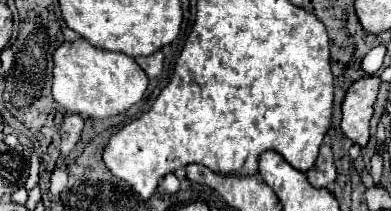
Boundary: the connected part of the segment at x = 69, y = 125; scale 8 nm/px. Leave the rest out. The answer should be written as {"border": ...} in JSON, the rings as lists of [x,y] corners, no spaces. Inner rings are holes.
{"border":[[[66,115],[64,125],[62,125],[62,147],[60,147],[60,159],[58,159],[58,167],[62,167],[64,159],[70,155],[70,151],[76,147],[76,143],[80,141],[84,129],[84,119],[80,115]]]}

